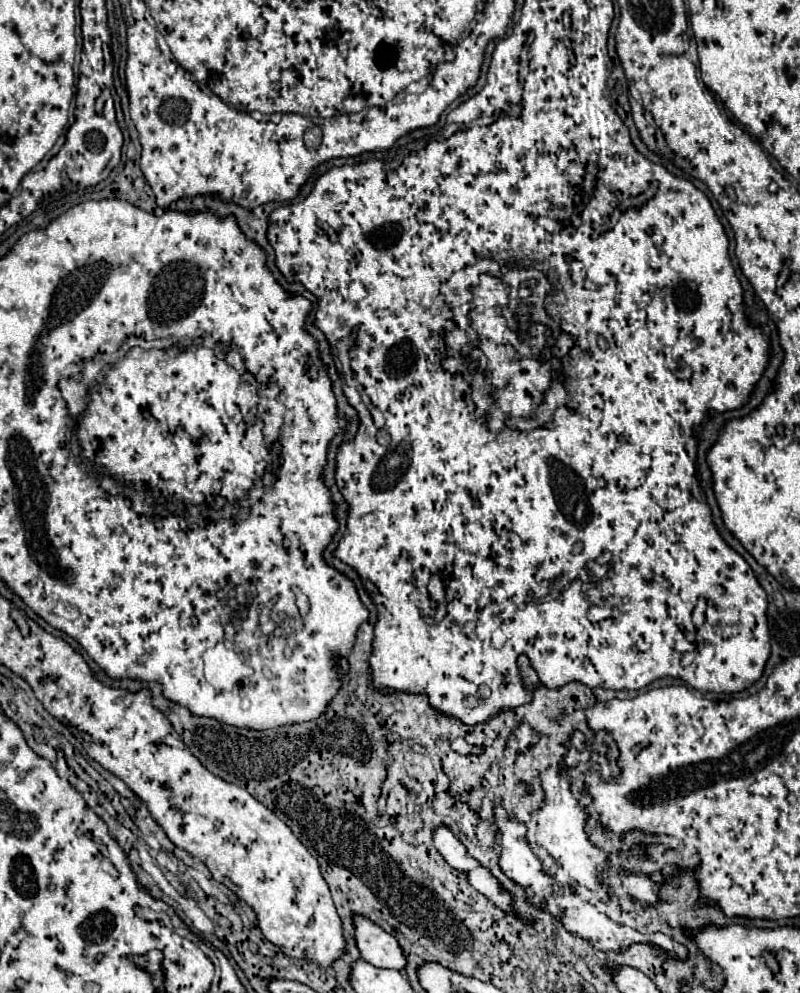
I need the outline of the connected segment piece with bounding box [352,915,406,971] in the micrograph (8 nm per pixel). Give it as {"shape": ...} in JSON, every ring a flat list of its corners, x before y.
{"shape":[[352,915,354,921,354,939,360,949,360,957,374,967,384,969,396,969,402,971,406,959,402,955,402,949,398,947,398,941,382,931,374,921,366,919,364,915]]}

